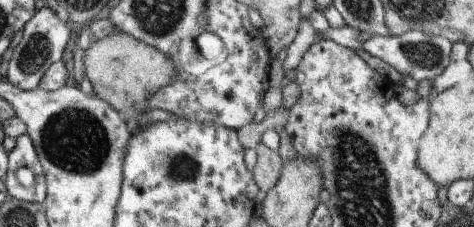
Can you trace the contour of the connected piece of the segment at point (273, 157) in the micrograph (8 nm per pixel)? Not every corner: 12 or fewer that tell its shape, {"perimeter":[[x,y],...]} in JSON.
{"perimeter":[[262,141],[254,149],[253,179],[267,193],[279,179],[284,160]]}

